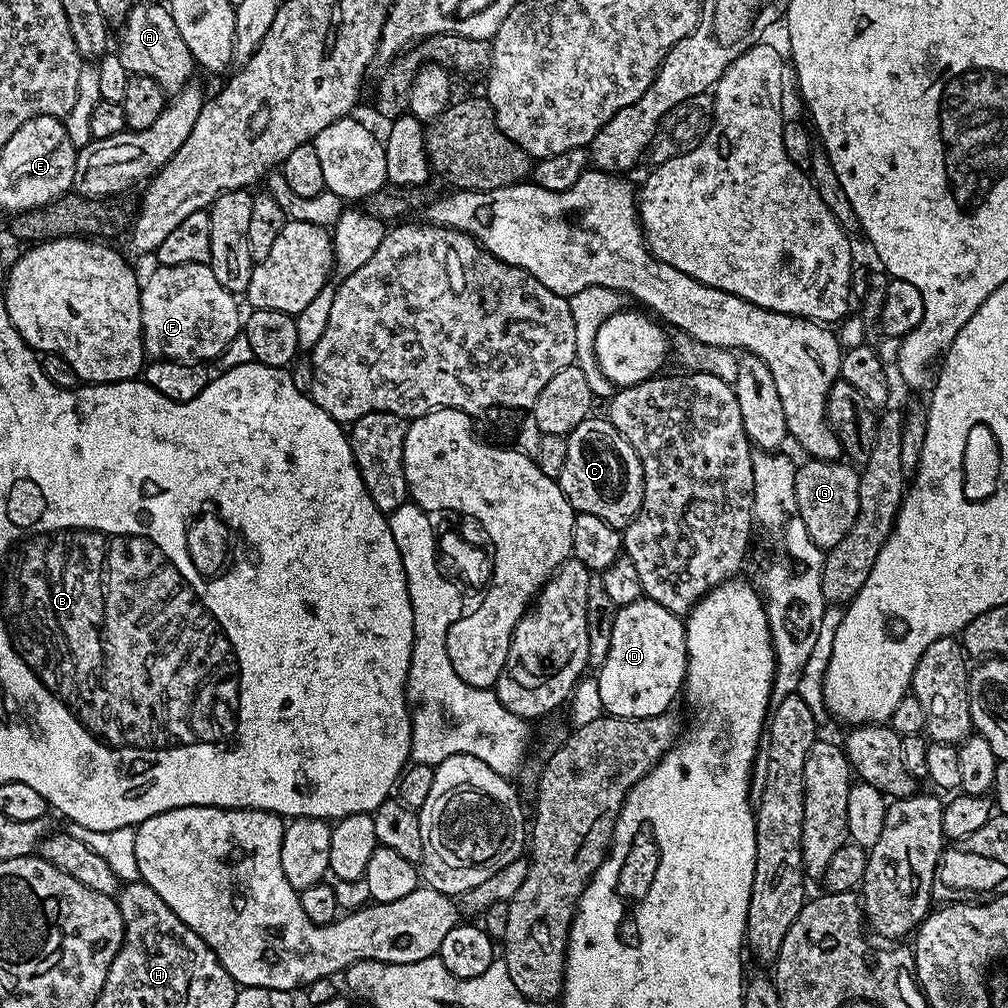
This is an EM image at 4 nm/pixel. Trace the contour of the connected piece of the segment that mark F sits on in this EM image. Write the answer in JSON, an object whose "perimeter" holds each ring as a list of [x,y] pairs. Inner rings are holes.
{"perimeter":[[[183,264],[182,266],[153,267],[153,272],[143,277],[140,286],[140,309],[144,350],[152,360],[182,360],[185,362],[209,362],[220,356],[242,332],[242,312],[236,305],[237,297],[214,278],[214,270],[208,264]]]}

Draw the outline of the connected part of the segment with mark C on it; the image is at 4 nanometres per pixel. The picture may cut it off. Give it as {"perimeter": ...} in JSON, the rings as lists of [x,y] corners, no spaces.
{"perimeter":[[[606,418],[584,420],[568,433],[566,466],[558,481],[564,497],[576,512],[594,514],[602,522],[621,530],[638,514],[644,497],[644,471],[638,454]]]}

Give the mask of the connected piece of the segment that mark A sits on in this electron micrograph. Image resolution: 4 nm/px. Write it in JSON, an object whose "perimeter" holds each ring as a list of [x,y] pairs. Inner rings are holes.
{"perimeter":[[[133,3],[121,28],[124,29],[120,32],[118,54],[122,58],[122,66],[126,66],[129,74],[152,78],[165,94],[182,90],[193,79],[192,55],[186,42],[182,42],[182,34],[178,34],[178,26],[174,26],[174,18],[163,3]]]}

